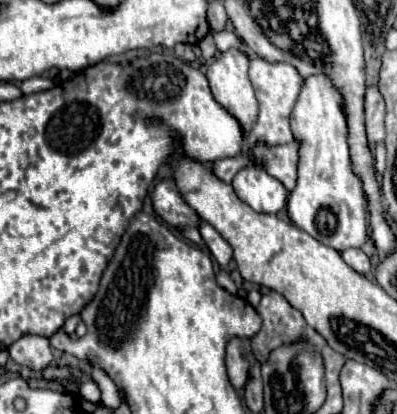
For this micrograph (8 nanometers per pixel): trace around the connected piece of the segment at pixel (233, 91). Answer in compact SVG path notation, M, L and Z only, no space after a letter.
M230 48L226 52L216 54L214 62L208 66L206 76L210 82L210 90L214 94L214 98L232 114L238 118L238 122L242 124L244 132L250 132L252 124L254 124L254 116L258 114L258 102L252 90L252 84L248 80L248 64L250 58L240 50L240 48Z

